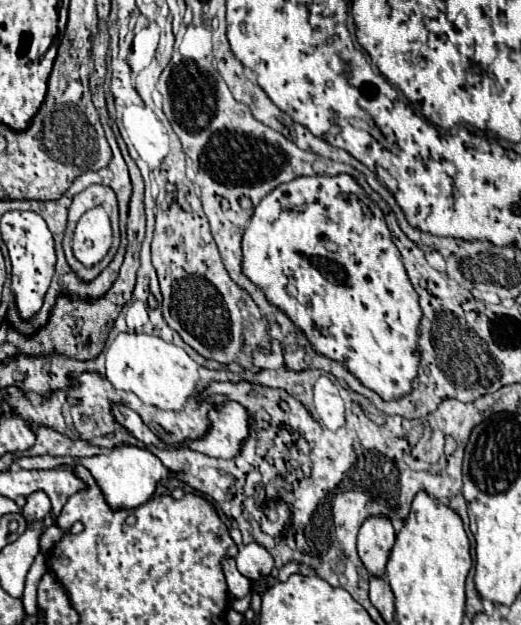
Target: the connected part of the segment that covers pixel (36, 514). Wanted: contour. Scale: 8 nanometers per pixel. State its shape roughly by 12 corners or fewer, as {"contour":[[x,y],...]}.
{"contour":[[43,491],[29,495],[23,507],[27,523],[43,521],[51,501]]}

